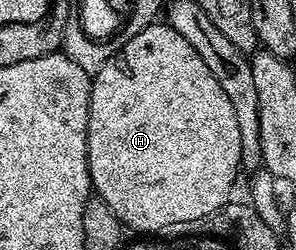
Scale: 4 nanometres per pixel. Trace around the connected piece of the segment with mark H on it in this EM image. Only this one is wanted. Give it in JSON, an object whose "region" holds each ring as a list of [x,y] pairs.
{"region":[[[150,23],[143,30],[137,31],[132,38],[124,43],[110,59],[103,64],[101,71],[97,71],[93,75],[91,82],[91,102],[89,103],[89,123],[87,124],[87,162],[89,163],[89,175],[91,176],[91,188],[94,196],[98,200],[104,201],[109,207],[109,211],[113,211],[113,215],[117,215],[117,219],[121,219],[124,226],[128,230],[136,229],[139,233],[159,233],[162,229],[171,229],[174,225],[187,225],[190,221],[199,221],[210,218],[211,214],[216,213],[222,205],[226,205],[232,200],[233,193],[231,188],[235,185],[235,176],[241,173],[243,160],[241,159],[241,131],[237,127],[237,114],[233,111],[233,106],[229,103],[229,95],[225,95],[225,91],[221,88],[221,83],[217,83],[217,79],[213,79],[213,74],[209,72],[209,67],[205,67],[205,62],[201,60],[201,55],[197,55],[197,51],[193,51],[193,43],[181,35],[177,35],[177,31],[173,31],[173,27],[166,23]]]}

